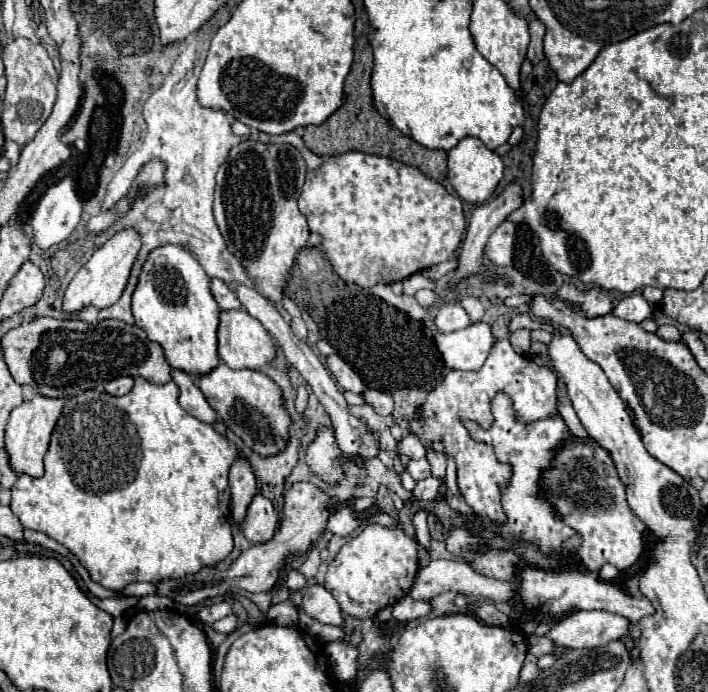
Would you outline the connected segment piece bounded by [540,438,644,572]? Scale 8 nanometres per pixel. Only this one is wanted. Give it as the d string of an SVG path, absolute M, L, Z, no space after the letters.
M574 438L556 454L556 466L544 474L540 484L546 488L548 498L568 522L582 536L578 556L588 572L600 570L604 562L614 564L618 570L630 568L644 550L644 524L628 510L624 486L618 480L610 454L594 440L582 442Z

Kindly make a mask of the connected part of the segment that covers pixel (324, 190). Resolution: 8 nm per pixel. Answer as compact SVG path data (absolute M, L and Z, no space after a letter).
M346 152L324 158L320 168L306 174L298 206L306 216L310 230L322 236L320 250L332 262L336 274L344 278L344 282L354 282L362 288L370 288L378 282L390 284L404 280L418 270L454 258L466 232L466 218L458 196L450 194L444 186L424 176L414 166L364 152Z

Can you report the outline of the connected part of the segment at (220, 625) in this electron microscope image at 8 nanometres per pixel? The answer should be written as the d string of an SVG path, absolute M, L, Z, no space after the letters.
M230 614L230 616L222 618L222 620L216 620L216 622L212 624L212 628L214 628L216 632L220 632L220 634L232 634L232 632L238 628L238 618L236 618L234 614Z

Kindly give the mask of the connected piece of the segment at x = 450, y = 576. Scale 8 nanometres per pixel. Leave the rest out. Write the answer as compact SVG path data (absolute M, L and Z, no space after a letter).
M430 560L428 566L418 570L414 586L410 590L410 596L418 598L418 600L432 600L434 596L438 596L442 592L462 592L462 594L472 594L472 596L484 596L484 598L494 600L494 602L514 602L518 598L518 590L510 582L484 578L482 574L476 574L466 562Z

